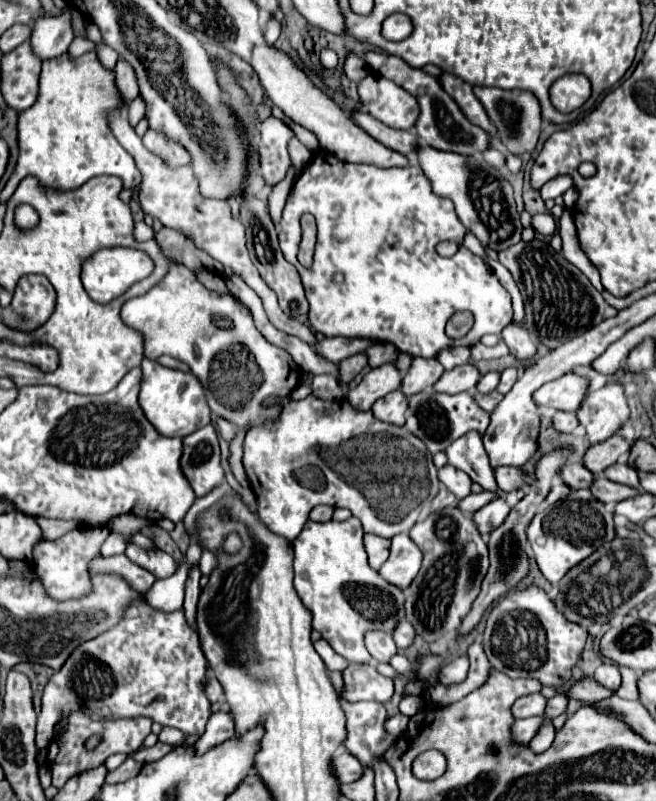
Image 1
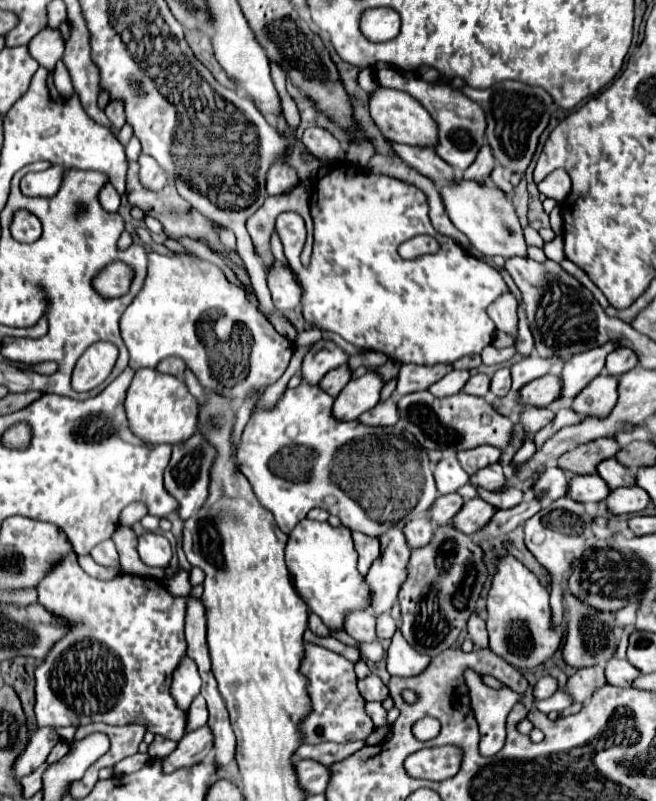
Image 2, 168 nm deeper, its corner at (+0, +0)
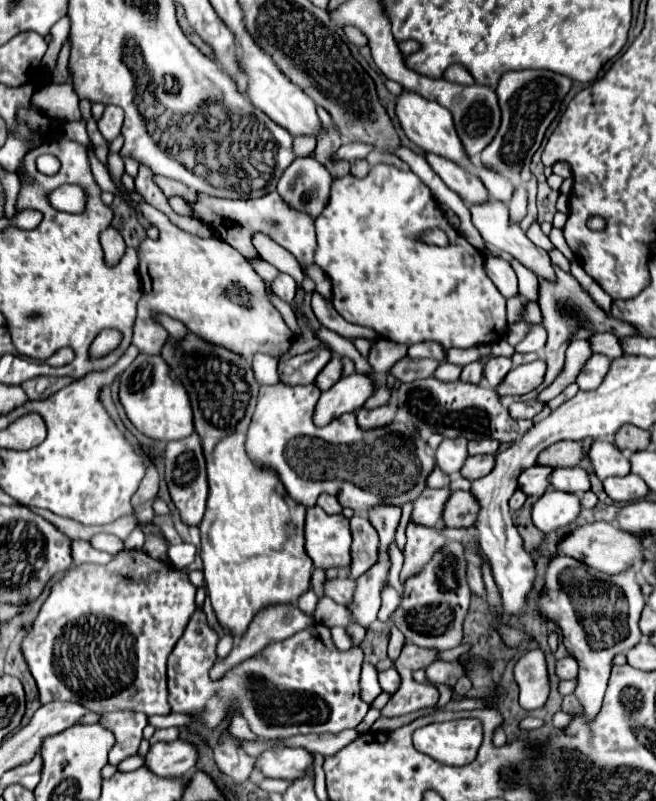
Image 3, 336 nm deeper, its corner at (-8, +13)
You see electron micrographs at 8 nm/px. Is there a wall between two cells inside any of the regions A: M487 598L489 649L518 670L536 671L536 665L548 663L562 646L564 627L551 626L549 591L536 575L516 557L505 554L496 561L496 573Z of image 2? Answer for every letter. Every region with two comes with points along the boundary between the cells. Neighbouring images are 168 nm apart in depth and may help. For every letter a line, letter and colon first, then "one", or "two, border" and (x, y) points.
A: one

